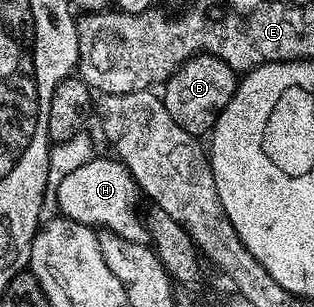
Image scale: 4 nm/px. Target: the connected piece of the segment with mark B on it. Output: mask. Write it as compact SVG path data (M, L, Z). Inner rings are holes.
M203 52L195 54L178 68L164 83L163 90L166 91L161 91L160 97L168 108L168 116L172 116L172 120L176 120L176 124L180 124L184 132L206 136L218 123L220 112L228 104L228 100L232 100L239 81L239 75L232 68L228 68L221 58Z

